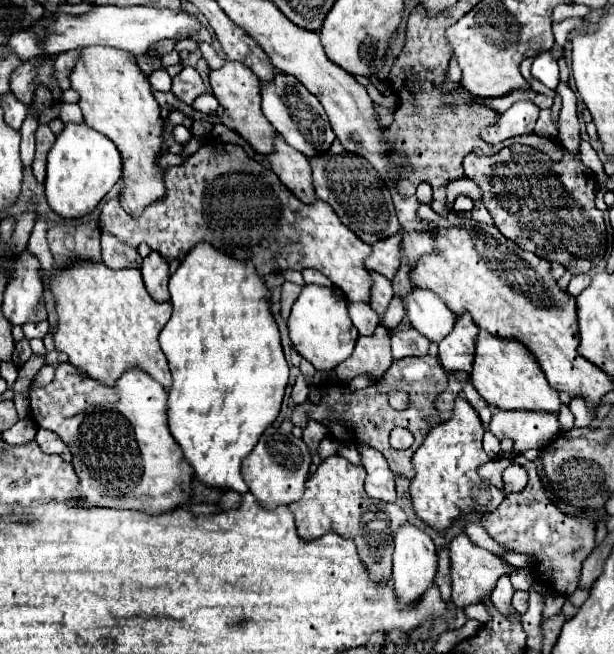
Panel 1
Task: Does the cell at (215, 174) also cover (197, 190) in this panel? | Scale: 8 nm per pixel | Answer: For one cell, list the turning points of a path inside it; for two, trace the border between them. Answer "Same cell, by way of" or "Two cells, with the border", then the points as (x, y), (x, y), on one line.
Same cell, by way of (198, 176), (198, 188)

